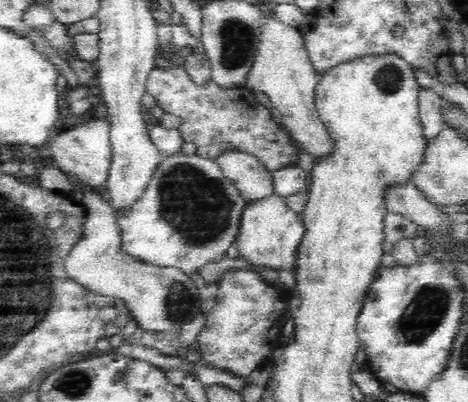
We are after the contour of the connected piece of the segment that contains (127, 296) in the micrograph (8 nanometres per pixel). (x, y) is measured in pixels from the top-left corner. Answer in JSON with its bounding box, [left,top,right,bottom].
[36,157,202,331]

